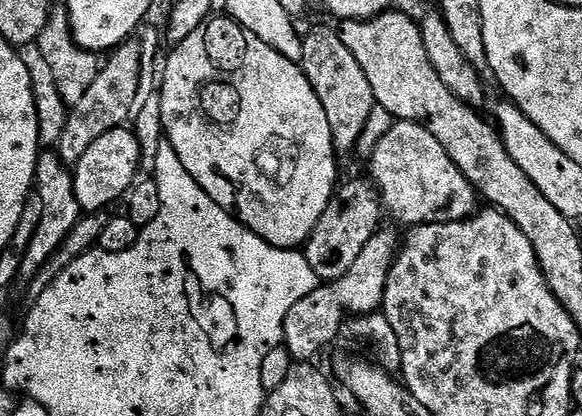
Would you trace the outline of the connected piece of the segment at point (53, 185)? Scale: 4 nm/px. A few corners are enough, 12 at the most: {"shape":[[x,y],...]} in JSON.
{"shape":[[56,150],[37,156],[43,217],[21,275],[47,266],[83,216],[72,170]]}

